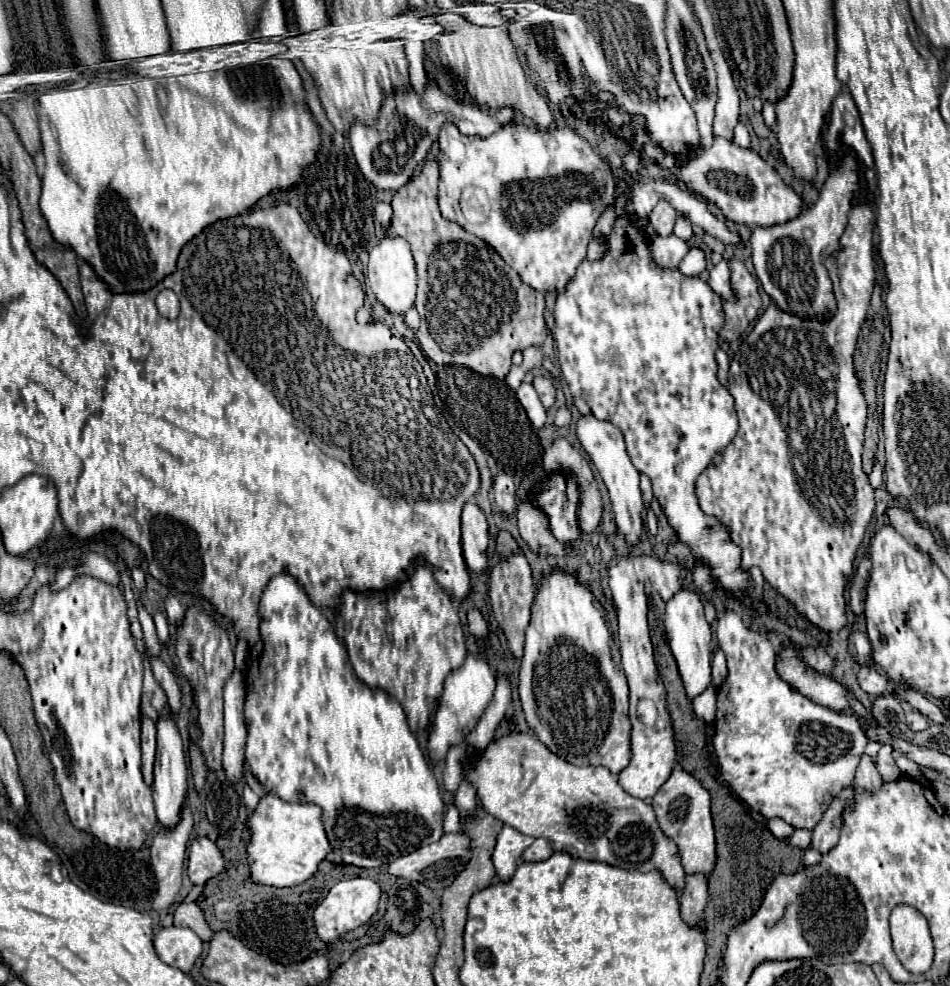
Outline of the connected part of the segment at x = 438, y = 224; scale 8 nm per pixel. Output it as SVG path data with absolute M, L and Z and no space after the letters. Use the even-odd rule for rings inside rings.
M431 159L423 165L417 177L411 177L393 197L393 217L385 227L385 235L403 237L413 251L417 267L417 299L415 307L421 315L421 327L417 331L423 353L437 365L463 365L481 375L505 379L511 367L511 355L529 345L541 345L547 337L545 325L545 297L543 293L525 285L519 275L497 255L485 241L467 233L453 221L447 221L437 207L437 181L439 163Z

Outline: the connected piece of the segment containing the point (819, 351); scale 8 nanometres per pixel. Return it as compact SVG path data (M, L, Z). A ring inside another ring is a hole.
M841 91L835 97L823 139L831 157L853 153L865 169L865 187L861 189L863 201L851 207L847 229L841 235L841 251L825 261L825 267L833 279L837 313L827 323L803 321L795 315L779 311L779 307L771 303L757 319L753 331L733 355L729 367L729 393L735 399L739 431L723 451L723 461L719 465L711 463L697 477L695 493L701 511L717 517L717 521L727 529L729 539L741 547L741 569L749 571L751 567L759 567L765 581L789 603L793 603L799 615L829 633L839 631L847 623L843 593L849 575L853 573L855 553L865 537L865 529L875 509L875 491L871 489L867 475L861 471L867 403L853 373L853 351L875 285L871 239L875 227L873 201L877 179L871 147L865 139L857 105L847 91ZM823 515L837 515L837 519L831 523Z

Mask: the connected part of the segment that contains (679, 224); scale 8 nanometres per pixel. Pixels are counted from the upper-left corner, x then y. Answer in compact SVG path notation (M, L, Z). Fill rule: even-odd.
M679 215L677 217L677 221L675 221L675 231L673 231L679 239L685 239L685 241L689 241L691 237L693 237L693 229L691 229L691 223L683 217L683 215Z

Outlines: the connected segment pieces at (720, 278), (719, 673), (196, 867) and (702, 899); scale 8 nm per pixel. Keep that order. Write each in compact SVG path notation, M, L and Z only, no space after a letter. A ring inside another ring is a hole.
M721 259L721 261L709 271L709 275L707 275L705 281L707 281L709 287L711 287L715 293L719 293L721 297L725 297L725 299L731 299L731 297L733 297L733 291L731 291L731 287L729 287L729 265L727 265L725 259Z
M721 649L715 651L713 655L713 661L711 661L711 667L713 667L713 687L719 687L725 677L727 677L727 665L725 665L725 655Z
M199 837L189 847L189 879L193 885L205 885L209 879L217 877L223 871L223 857L219 849L205 837Z
M687 875L687 887L679 897L683 921L691 927L699 927L705 903L707 903L707 879L703 875Z

